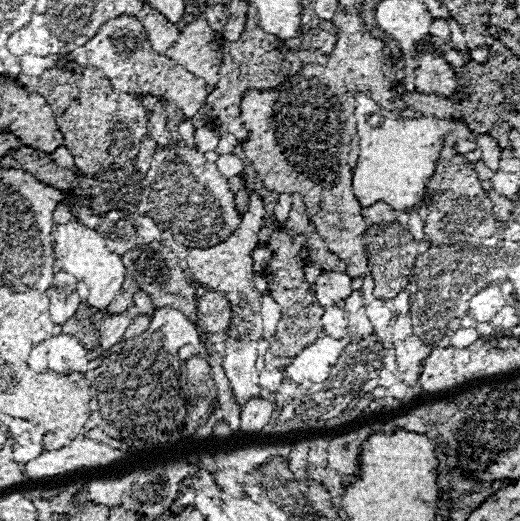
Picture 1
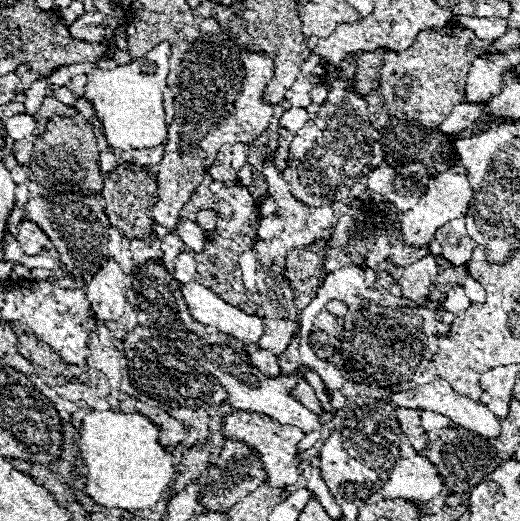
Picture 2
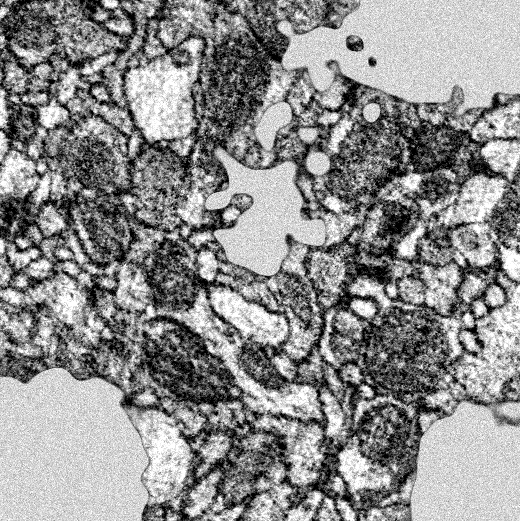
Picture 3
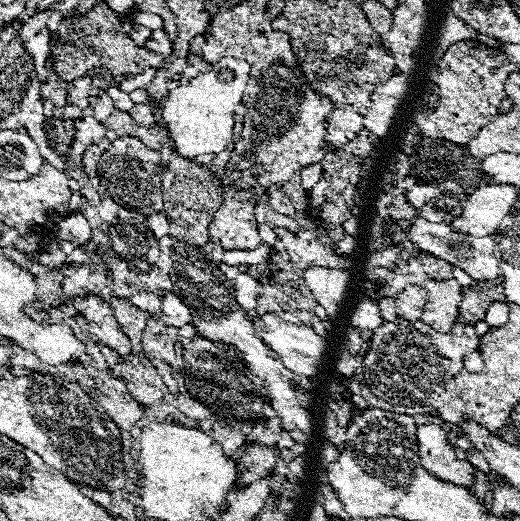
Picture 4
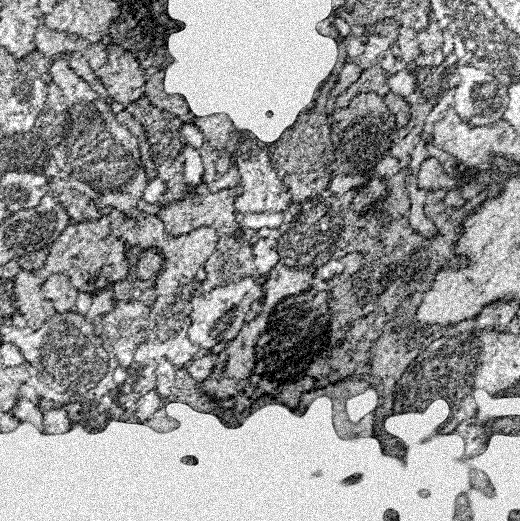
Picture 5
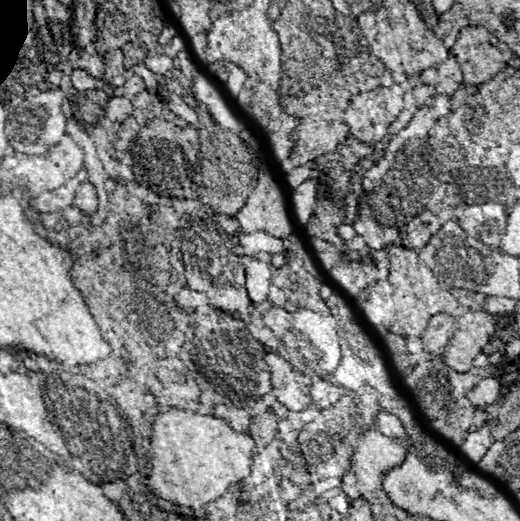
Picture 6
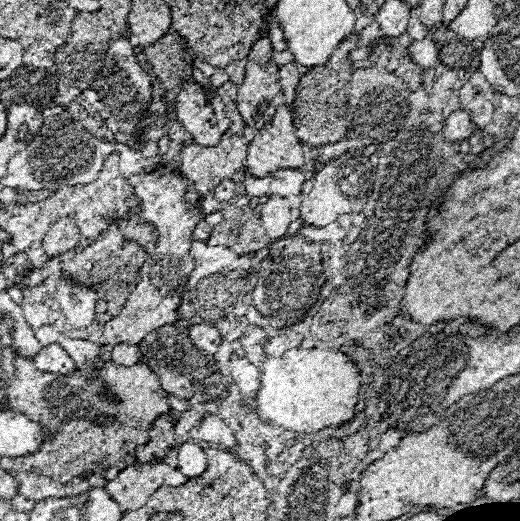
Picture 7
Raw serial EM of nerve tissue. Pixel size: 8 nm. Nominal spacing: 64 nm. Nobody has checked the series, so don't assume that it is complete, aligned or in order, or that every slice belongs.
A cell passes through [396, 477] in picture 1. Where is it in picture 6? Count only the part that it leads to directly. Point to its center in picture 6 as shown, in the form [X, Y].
[196, 457]

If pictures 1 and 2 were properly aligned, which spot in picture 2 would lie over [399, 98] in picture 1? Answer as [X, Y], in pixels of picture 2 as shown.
[121, 51]

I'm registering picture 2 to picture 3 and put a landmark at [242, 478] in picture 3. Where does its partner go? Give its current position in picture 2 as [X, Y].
[229, 478]

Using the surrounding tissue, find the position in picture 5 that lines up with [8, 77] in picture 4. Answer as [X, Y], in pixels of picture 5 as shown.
[480, 26]

